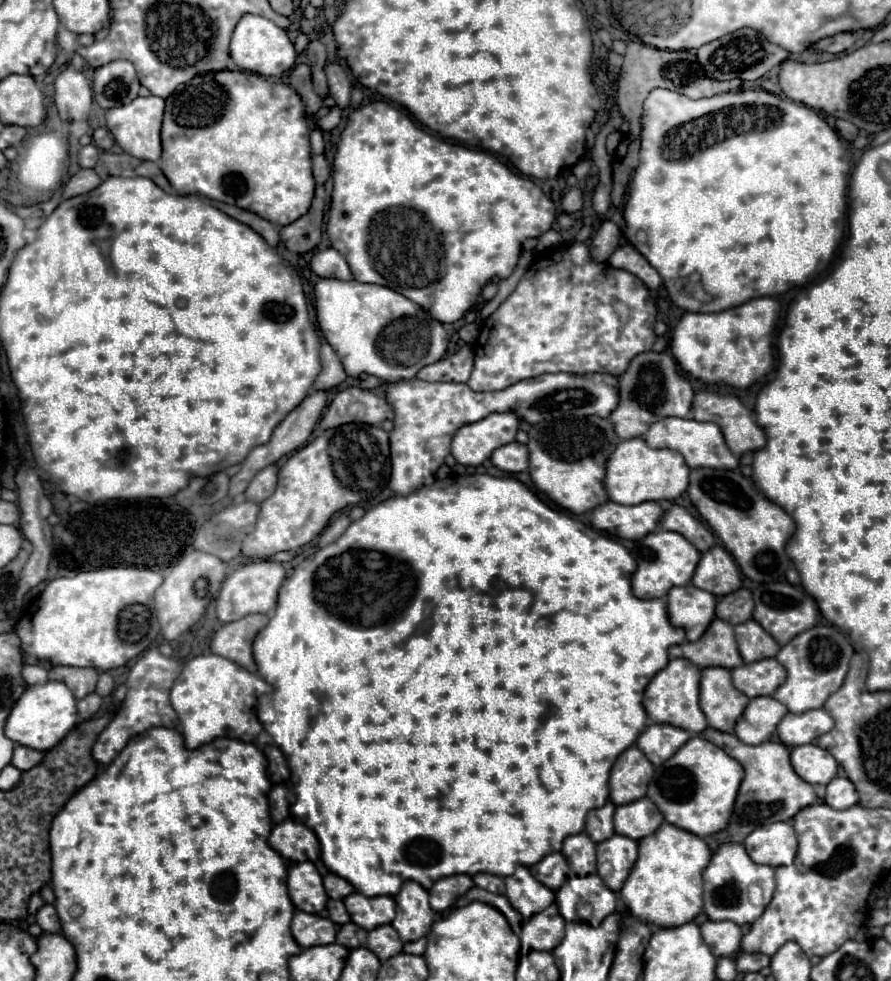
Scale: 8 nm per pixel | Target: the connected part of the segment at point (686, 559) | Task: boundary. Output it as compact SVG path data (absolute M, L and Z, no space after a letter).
M654 531L638 539L632 547L632 557L638 563L638 569L632 577L632 591L640 599L666 597L672 587L690 583L694 569L700 561L698 549L694 549L694 545L690 545L690 541L686 541L686 537L682 537L680 533L670 531Z

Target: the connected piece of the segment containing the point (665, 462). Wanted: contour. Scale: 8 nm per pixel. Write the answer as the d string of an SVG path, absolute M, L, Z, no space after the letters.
M632 437L620 441L614 453L606 461L604 489L614 503L620 505L638 505L644 501L662 501L676 499L688 487L690 469L684 457L672 449L652 449L642 437Z

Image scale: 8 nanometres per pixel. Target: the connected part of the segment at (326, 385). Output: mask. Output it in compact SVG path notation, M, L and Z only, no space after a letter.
M326 341L322 343L322 349L320 349L320 361L322 361L322 371L320 371L318 379L314 381L316 391L332 389L346 379L346 373L342 373L342 363L340 363L338 355L330 349L330 345Z

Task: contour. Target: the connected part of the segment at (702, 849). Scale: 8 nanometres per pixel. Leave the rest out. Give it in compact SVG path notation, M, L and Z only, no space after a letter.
M662 823L638 843L638 859L620 891L624 905L638 919L654 927L674 927L694 921L702 911L702 871L710 863L710 857L712 851L704 839Z

